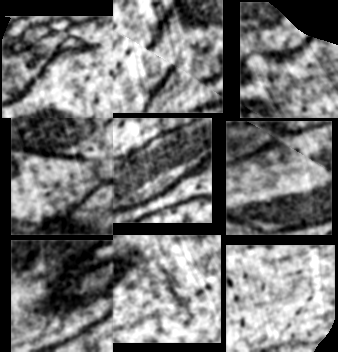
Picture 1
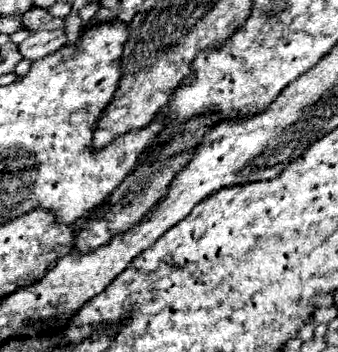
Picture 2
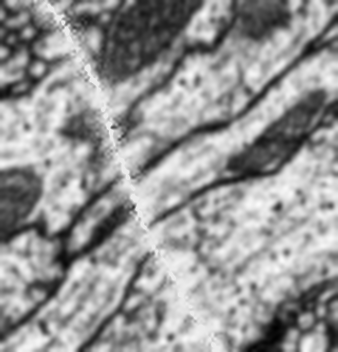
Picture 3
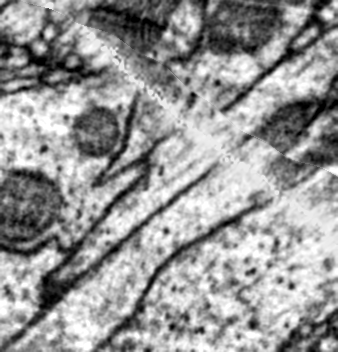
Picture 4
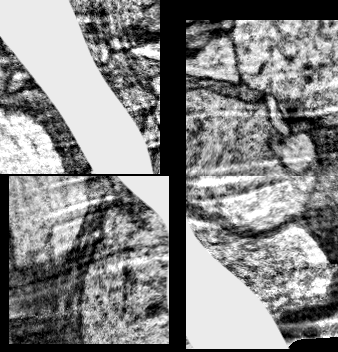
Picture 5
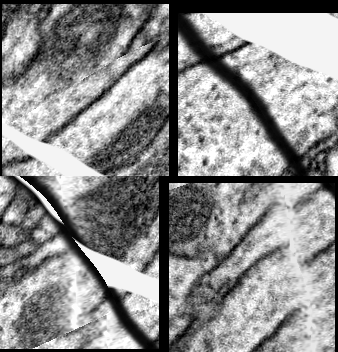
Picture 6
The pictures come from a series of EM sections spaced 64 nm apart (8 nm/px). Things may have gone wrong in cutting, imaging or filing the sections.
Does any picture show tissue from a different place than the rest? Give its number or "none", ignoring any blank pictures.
5

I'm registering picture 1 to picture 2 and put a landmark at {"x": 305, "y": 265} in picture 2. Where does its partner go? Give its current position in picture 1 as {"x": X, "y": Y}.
{"x": 271, "y": 322}

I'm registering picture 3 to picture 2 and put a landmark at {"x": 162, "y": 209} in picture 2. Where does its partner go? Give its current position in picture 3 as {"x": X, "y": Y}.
{"x": 154, "y": 191}

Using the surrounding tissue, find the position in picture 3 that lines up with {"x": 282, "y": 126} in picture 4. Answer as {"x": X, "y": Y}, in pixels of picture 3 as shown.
{"x": 282, "y": 136}

